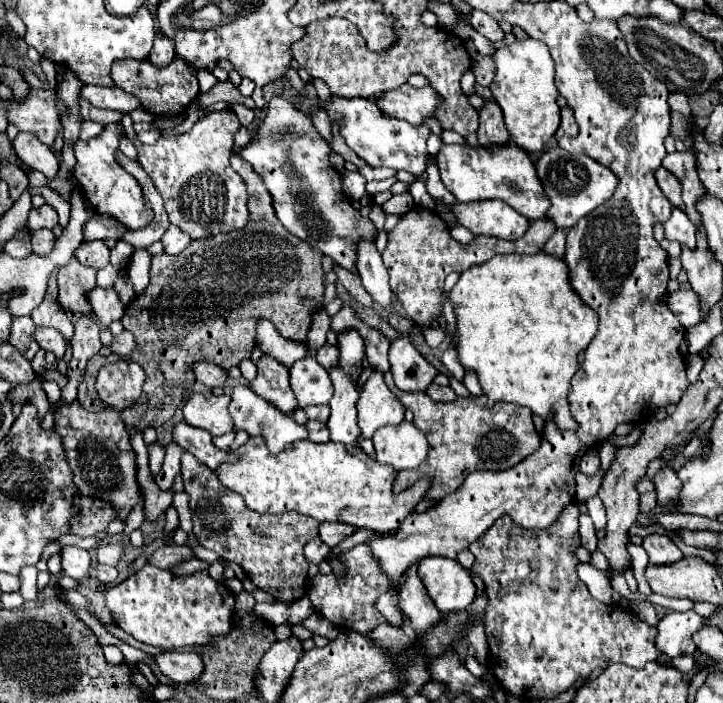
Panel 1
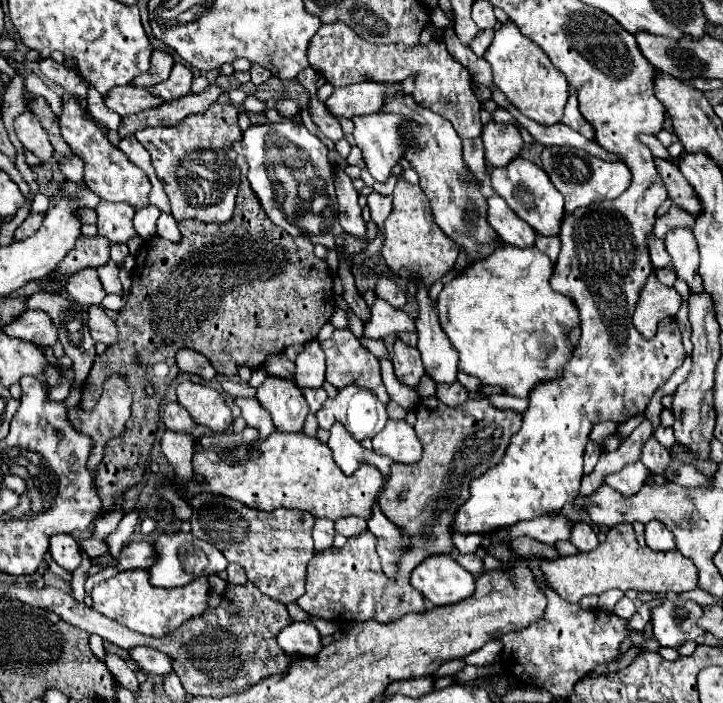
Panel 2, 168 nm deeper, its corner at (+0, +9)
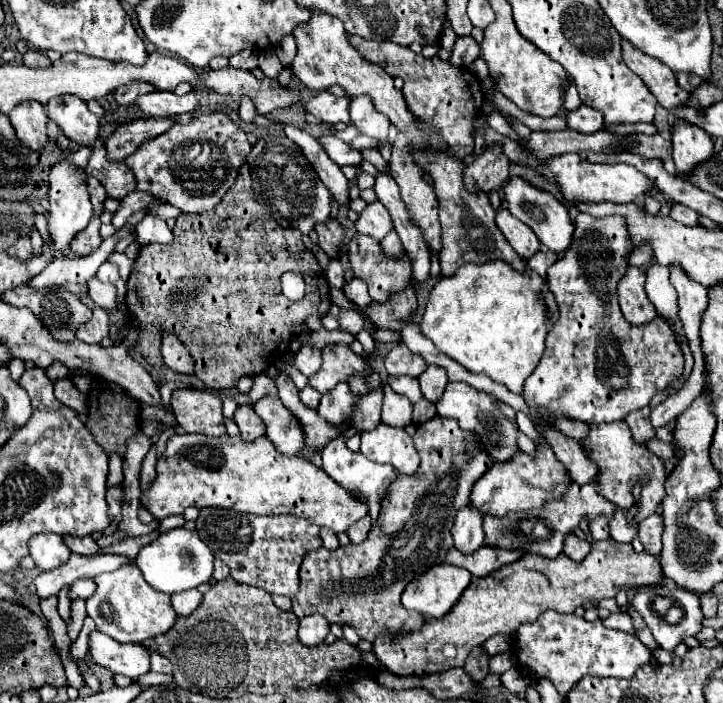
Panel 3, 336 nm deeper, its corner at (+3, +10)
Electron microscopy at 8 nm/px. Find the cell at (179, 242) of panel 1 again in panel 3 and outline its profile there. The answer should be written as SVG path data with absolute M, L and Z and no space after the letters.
M148 214L138 226L136 226L136 242L138 244L170 244L172 242L172 230L166 226L164 220L160 220L156 214Z

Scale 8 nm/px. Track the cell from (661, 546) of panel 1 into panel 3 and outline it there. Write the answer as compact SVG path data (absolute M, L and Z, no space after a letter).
M652 514L652 516L648 516L646 520L640 522L638 538L644 544L644 550L652 556L658 556L660 550L662 550L662 542L660 542L662 530L664 530L664 522L662 522L660 514Z

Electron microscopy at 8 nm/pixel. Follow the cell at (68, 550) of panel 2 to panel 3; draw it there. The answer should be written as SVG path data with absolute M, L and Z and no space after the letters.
M36 534L28 542L30 556L40 570L54 570L70 558L70 550L64 546L60 534Z

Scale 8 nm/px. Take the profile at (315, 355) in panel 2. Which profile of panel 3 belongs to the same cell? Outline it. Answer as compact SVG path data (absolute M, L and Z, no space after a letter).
M302 346L300 352L294 356L294 366L304 374L304 376L312 376L322 364L320 358L320 350L314 346Z

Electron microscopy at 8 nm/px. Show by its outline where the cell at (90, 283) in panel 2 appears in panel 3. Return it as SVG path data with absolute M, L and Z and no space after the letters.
M92 278L88 282L88 294L96 306L100 306L108 312L118 310L116 308L116 286L114 284L104 284L98 278Z

